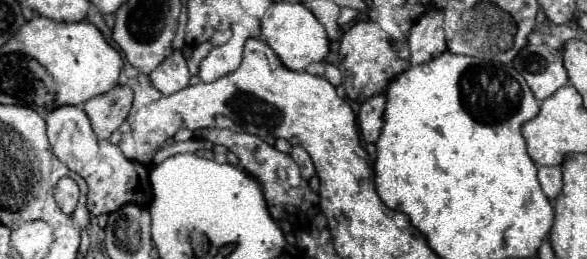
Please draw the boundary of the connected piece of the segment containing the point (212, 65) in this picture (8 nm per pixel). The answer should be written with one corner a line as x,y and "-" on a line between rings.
235,22
231,28
233,28
231,40
223,46
215,46
207,54
207,58
199,64
197,76
201,78
201,82
215,82
217,78
233,72
241,64
243,44
249,38
249,30
241,22

